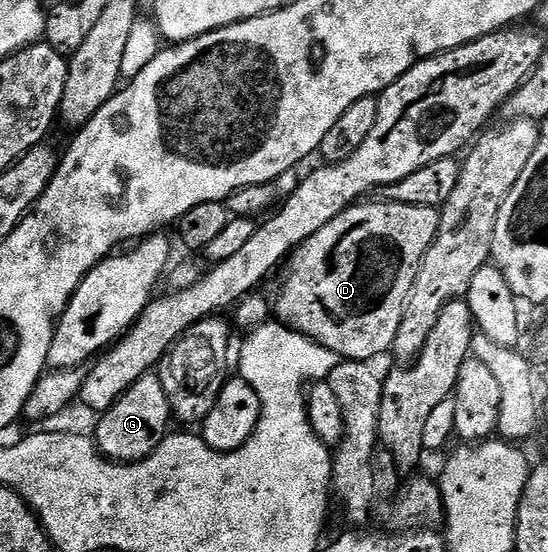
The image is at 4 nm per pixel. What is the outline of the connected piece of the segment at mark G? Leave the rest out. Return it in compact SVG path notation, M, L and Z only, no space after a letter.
M150 372L139 376L139 380L135 380L135 384L131 384L131 388L123 392L123 396L119 396L117 403L98 418L101 419L97 422L95 441L97 449L106 458L128 464L142 462L144 458L151 456L151 452L155 452L155 448L159 448L161 441L166 438L170 429L169 422L171 423L169 401L160 373Z

